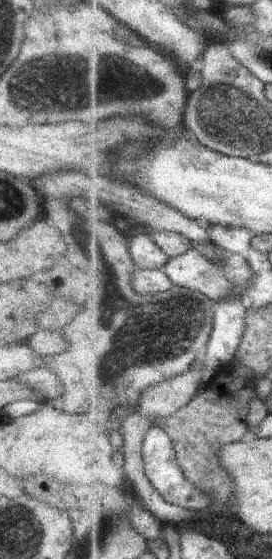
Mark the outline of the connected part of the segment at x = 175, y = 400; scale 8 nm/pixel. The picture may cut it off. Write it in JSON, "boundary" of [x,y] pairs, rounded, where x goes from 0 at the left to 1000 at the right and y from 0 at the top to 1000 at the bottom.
{"boundary":[[[724,649],[695,667],[533,696],[511,732],[518,742],[548,746],[570,760],[581,757],[577,750],[614,750],[643,742],[713,717],[739,678],[746,667],[735,651]]]}

